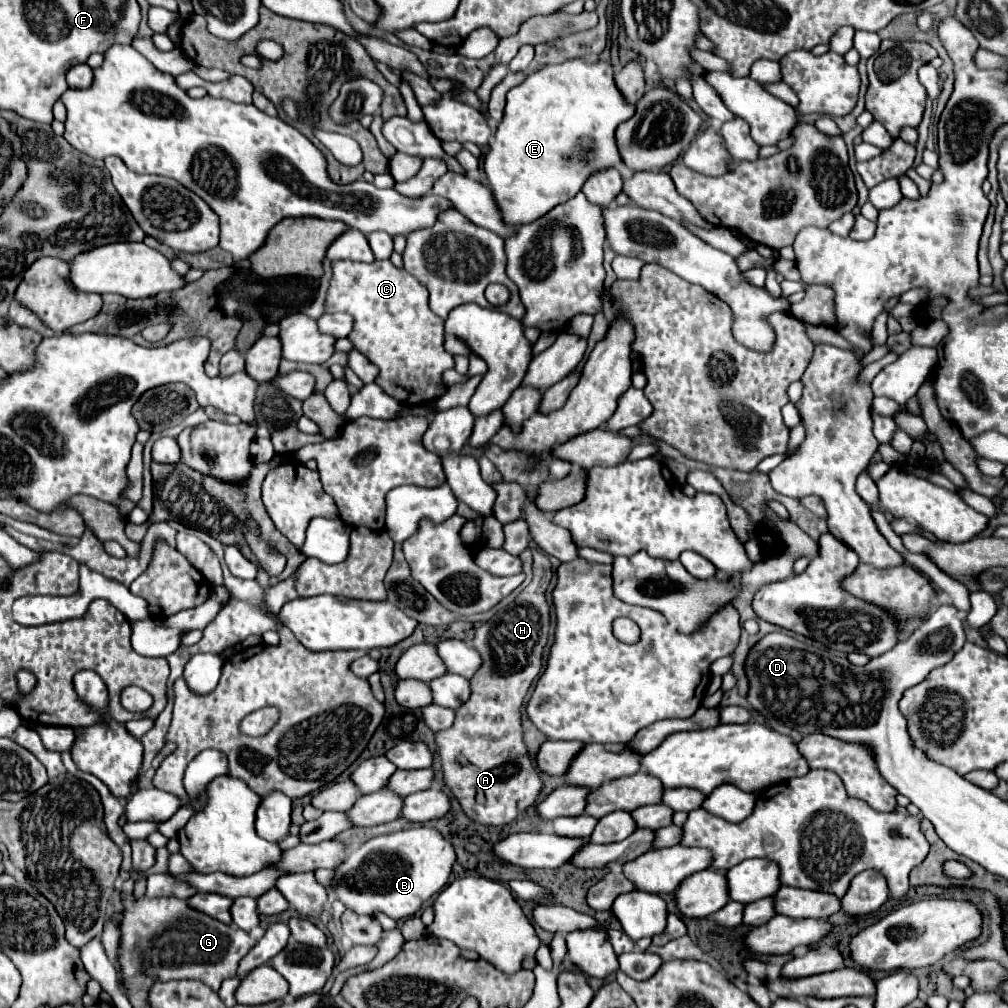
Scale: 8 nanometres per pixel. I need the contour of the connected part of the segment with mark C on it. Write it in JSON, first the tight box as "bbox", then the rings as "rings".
{"bbox":[324,260,454,406],"rings":[[[390,260],[366,262],[332,262],[332,278],[324,312],[346,312],[354,318],[348,340],[358,352],[362,352],[374,366],[378,366],[378,378],[374,380],[386,394],[392,394],[402,404],[420,406],[438,400],[450,390],[450,384],[442,380],[442,374],[454,368],[452,354],[444,348],[444,320],[438,318],[428,306],[426,288],[406,270],[396,268]]]}

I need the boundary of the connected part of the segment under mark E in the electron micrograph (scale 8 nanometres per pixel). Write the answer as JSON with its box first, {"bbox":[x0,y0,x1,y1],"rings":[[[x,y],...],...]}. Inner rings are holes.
{"bbox":[484,60,634,226],"rings":[[[566,60],[556,66],[548,64],[530,74],[522,84],[514,86],[508,92],[504,118],[492,136],[484,158],[484,172],[502,220],[510,226],[530,224],[550,212],[556,204],[578,194],[592,172],[618,166],[620,154],[614,142],[614,132],[618,124],[628,120],[632,114],[634,106],[630,106],[616,88],[612,66],[608,62],[586,64],[582,60]]]}

